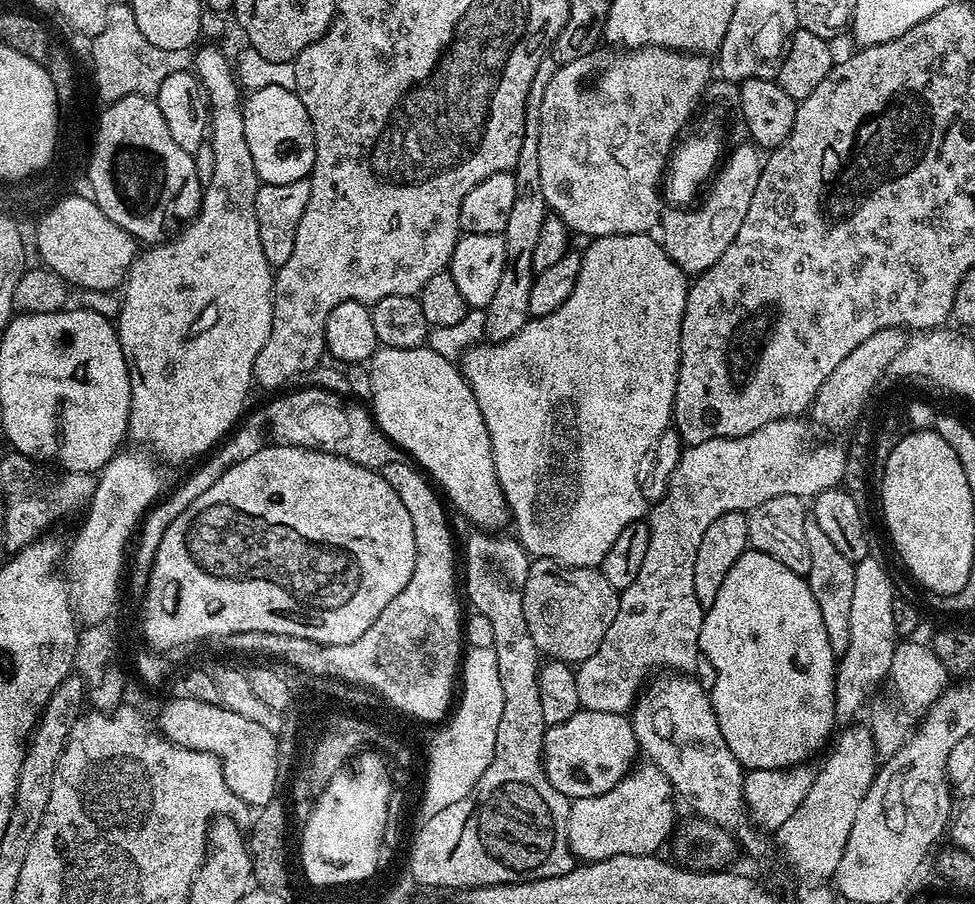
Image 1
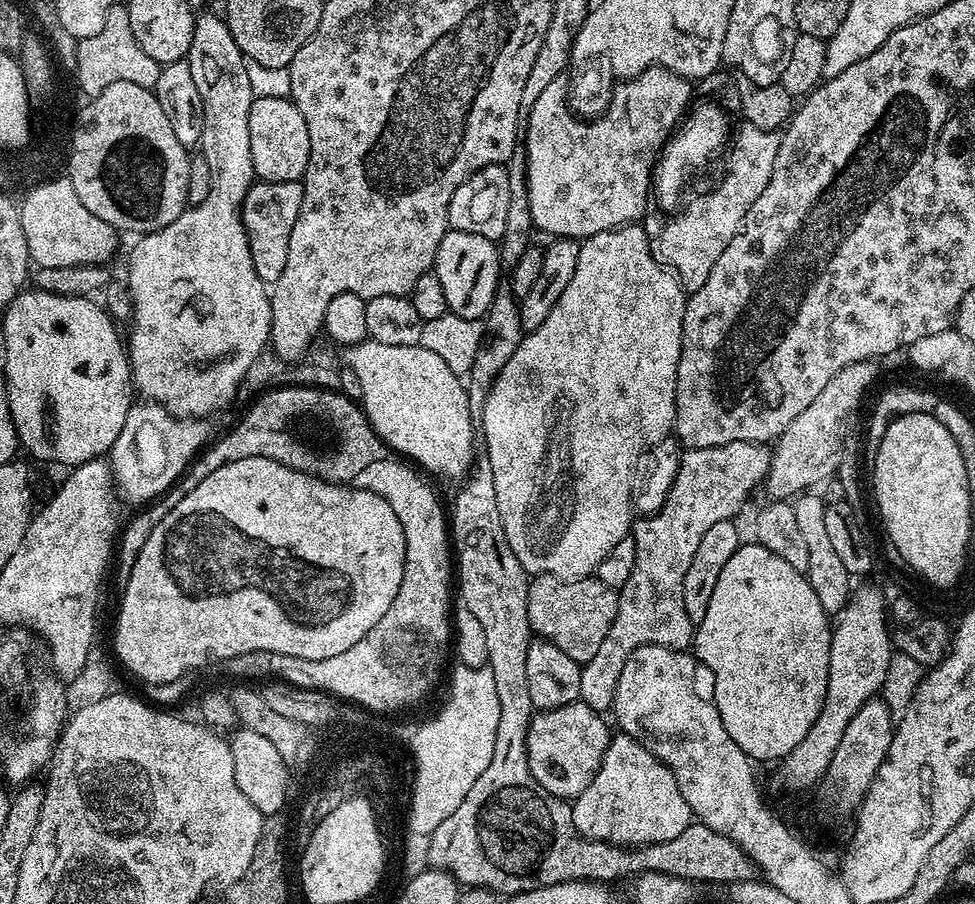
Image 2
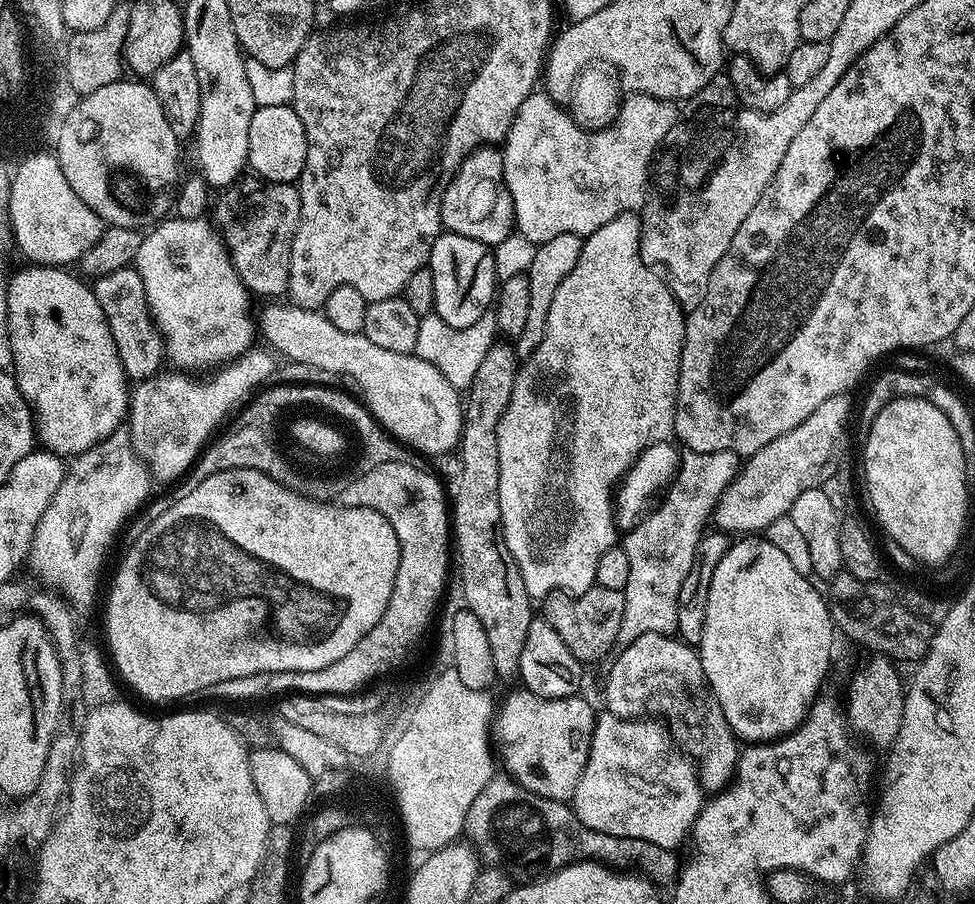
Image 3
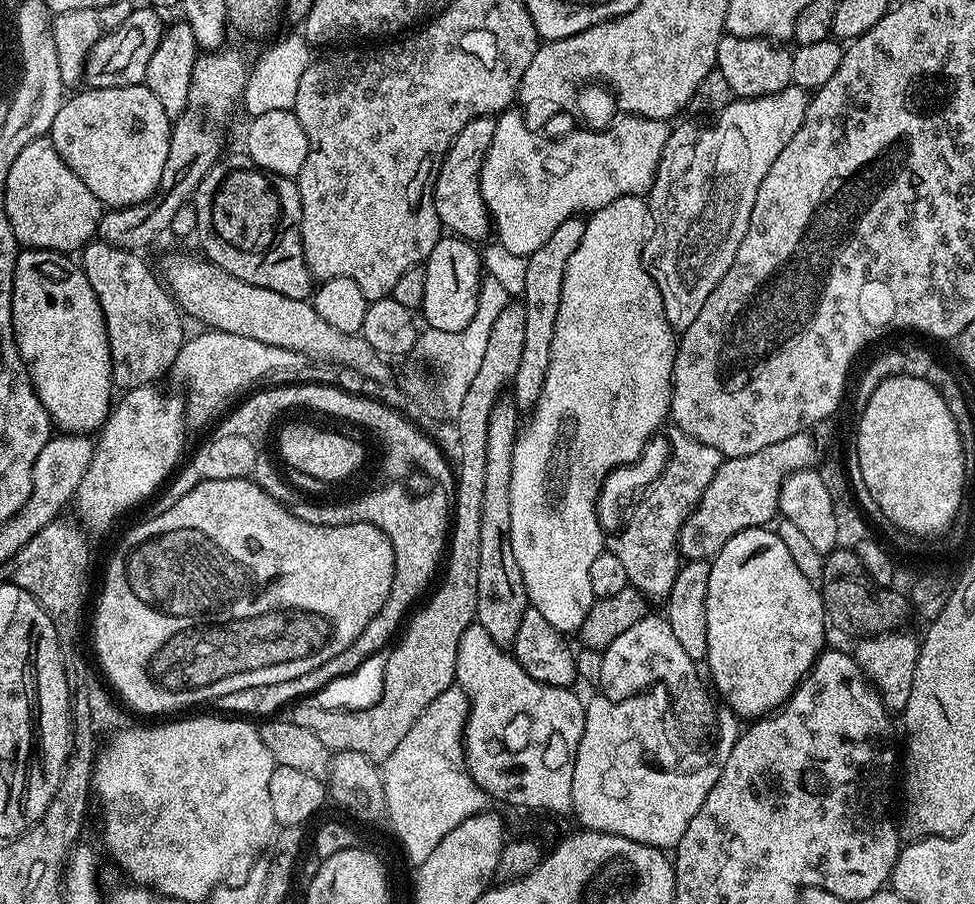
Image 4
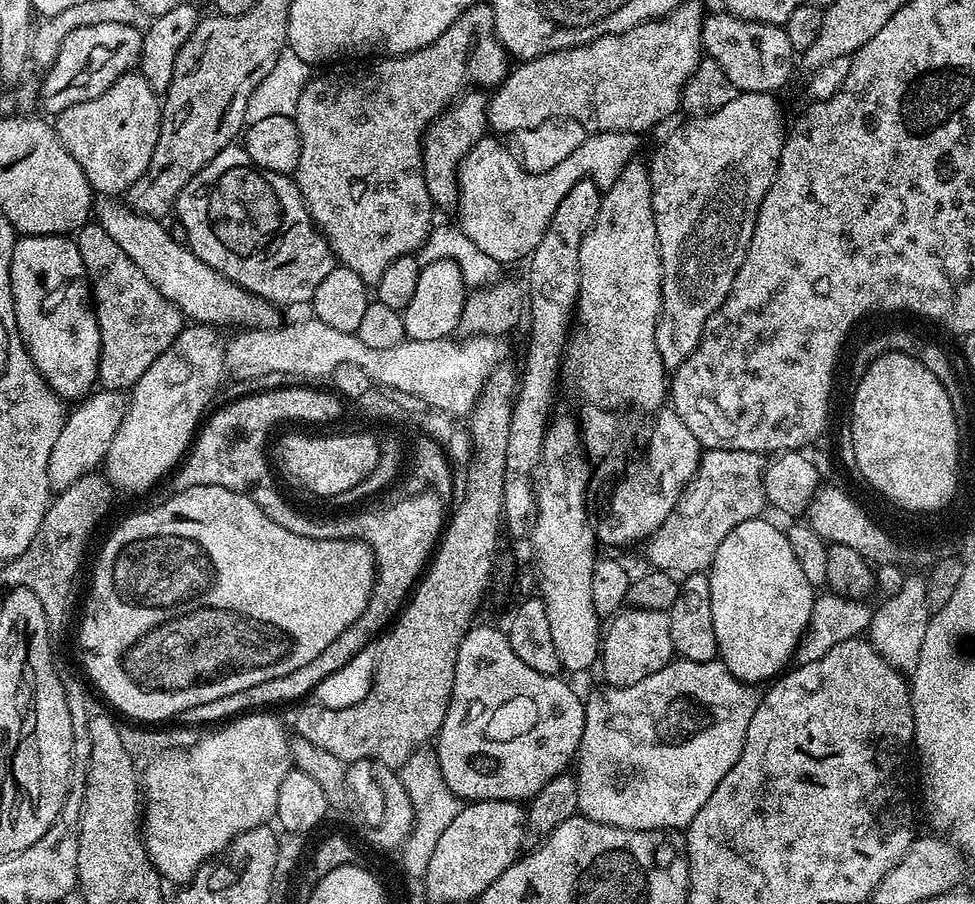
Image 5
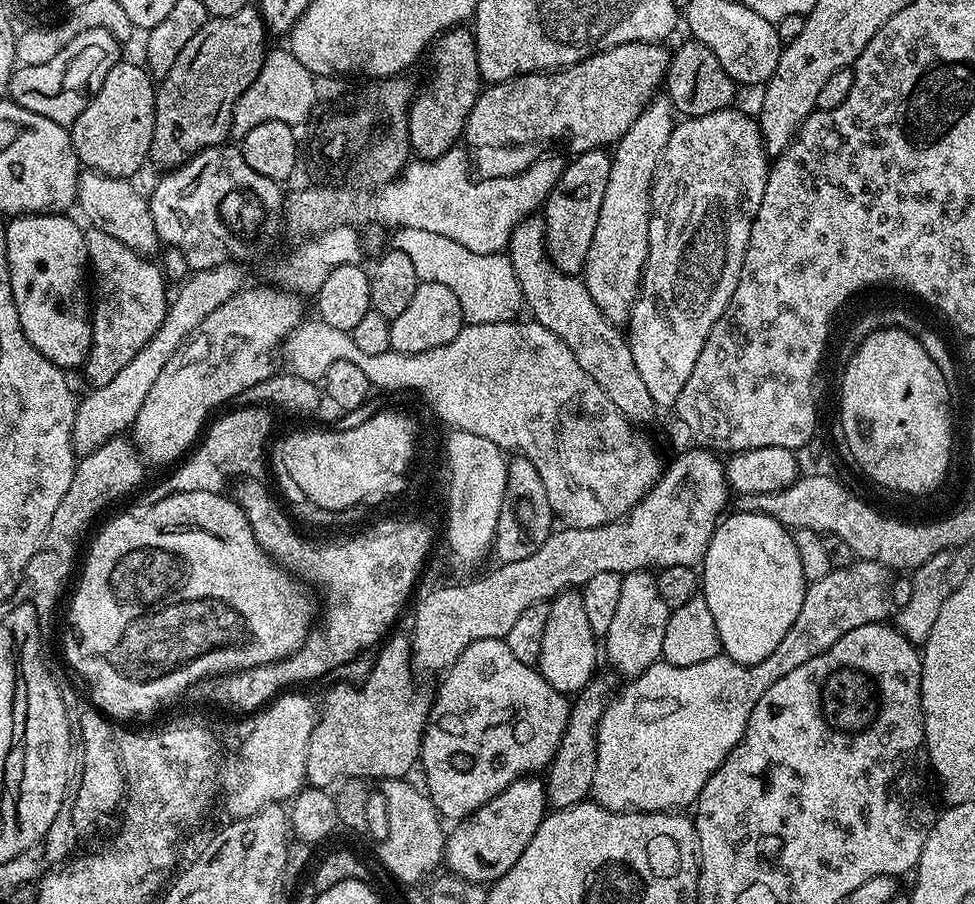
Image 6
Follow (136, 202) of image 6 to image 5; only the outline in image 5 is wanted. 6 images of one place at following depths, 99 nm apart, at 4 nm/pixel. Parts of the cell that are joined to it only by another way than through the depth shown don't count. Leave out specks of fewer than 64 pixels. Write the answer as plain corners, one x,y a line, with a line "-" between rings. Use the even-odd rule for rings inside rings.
104,198
95,205
94,220
95,223
102,226
102,230
106,230
106,234
110,234
110,238
114,238
114,242
118,242
118,246
122,246
122,250
126,250
126,258
130,258
130,262
134,262
134,266
138,266
138,270
142,270
142,274
146,274
150,286
154,286
154,290
158,290
158,294
162,294
162,298
171,302
179,310
181,316
189,321
213,326
240,324
236,326
244,330
275,328
281,323
282,318
276,313
279,312
277,305
271,304
268,300
263,300
262,297
254,295
253,292
247,292
242,286
230,282
230,278
226,278
210,266
206,266
206,262
202,262
202,258
193,254
187,244
174,242
169,229
159,219
145,216
142,212
133,212
127,203
121,202
119,199

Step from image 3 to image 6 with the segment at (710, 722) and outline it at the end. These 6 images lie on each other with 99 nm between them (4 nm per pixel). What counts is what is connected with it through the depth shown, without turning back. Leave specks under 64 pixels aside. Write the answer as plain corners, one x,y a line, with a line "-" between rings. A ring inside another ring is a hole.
651,571
630,572
624,576
618,611
610,621
610,630
602,638
602,648
608,651
608,660
624,678
640,676
662,657
662,638
666,638
666,622
670,609
660,593
657,577

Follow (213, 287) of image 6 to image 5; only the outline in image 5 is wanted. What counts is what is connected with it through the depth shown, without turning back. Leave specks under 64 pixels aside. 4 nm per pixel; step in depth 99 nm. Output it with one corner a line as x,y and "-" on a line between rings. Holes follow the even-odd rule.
96,390
85,396
73,408
76,409
73,412
71,409
65,415
62,434
58,434
54,450
50,450
48,477
50,486
57,493
78,482
78,478
93,475
103,465
104,456
110,450
110,442
114,442
114,434
118,434
118,426
122,426
128,401
124,392

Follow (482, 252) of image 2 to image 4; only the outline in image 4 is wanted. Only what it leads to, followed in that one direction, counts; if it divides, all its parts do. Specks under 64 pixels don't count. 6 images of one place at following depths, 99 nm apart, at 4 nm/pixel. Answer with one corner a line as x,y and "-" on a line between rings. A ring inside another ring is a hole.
451,234
441,235
434,250
428,255
423,269
426,274
426,294
422,294
422,306
419,309
424,315
423,323
434,330
444,331
460,331
469,326
479,309
479,290
482,281
481,253
477,245

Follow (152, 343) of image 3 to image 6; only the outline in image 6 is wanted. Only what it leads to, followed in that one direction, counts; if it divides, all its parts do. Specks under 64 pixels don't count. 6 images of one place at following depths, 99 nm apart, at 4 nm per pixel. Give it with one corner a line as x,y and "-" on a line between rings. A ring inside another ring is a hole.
89,227
84,237
90,280
96,283
96,292
94,288
94,307
90,312
92,341
82,373
89,385
97,388
111,382
154,336
154,330
158,330
168,313
170,292
164,289
166,279
159,263
151,264
153,261
149,257
130,250
130,246
118,242
118,238
110,238
110,234
102,234
97,228

